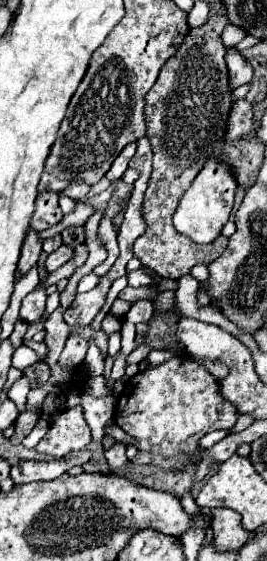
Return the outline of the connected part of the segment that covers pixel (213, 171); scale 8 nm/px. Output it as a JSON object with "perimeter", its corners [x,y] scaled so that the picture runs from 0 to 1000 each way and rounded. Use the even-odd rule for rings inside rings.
{"perimeter":[[[816,282],[779,285],[749,303],[749,310],[727,317],[719,332],[682,349],[674,367],[652,381],[652,406],[734,435],[801,431],[831,417],[831,403],[854,396],[876,364],[876,342],[884,342],[884,324],[861,310],[861,299]]]}

